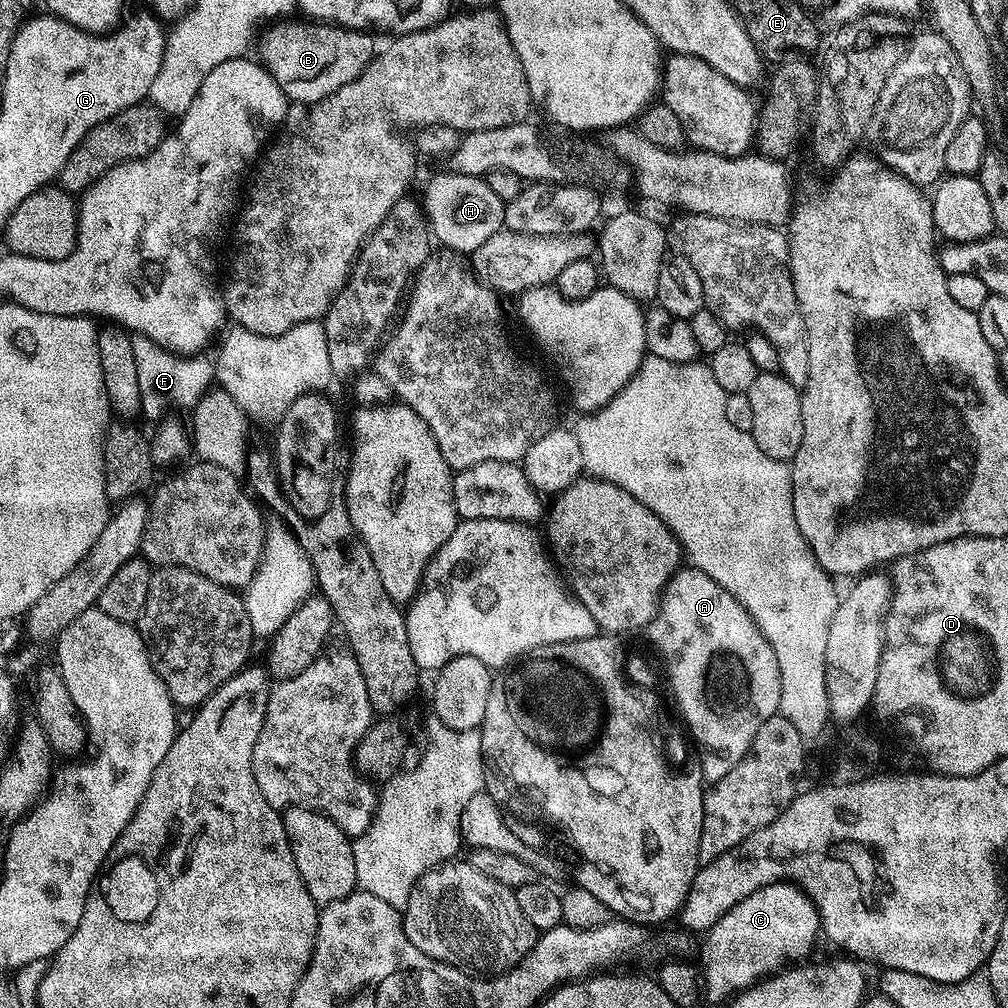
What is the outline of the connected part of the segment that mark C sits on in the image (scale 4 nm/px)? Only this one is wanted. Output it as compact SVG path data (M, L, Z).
M781 882L754 890L750 898L742 898L738 906L726 910L706 933L708 941L701 946L698 959L703 995L727 1001L793 962L803 961L812 948L812 928L820 928L820 915L803 887Z

